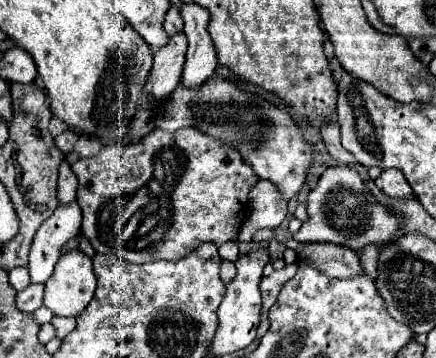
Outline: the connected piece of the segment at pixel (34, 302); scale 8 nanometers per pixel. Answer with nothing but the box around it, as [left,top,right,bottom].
[16,284,44,312]

